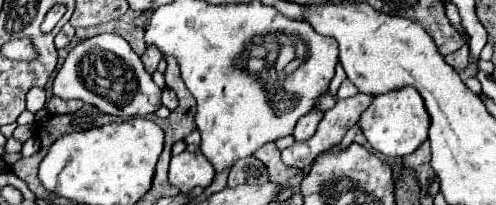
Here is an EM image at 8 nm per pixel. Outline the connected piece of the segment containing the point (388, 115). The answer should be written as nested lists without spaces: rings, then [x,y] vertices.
[[[404,87],[400,91],[390,91],[374,97],[372,105],[362,113],[360,127],[372,145],[372,149],[384,153],[386,157],[406,157],[414,153],[426,139],[430,129],[430,115],[426,113],[426,105],[422,105],[422,97],[416,89]]]

